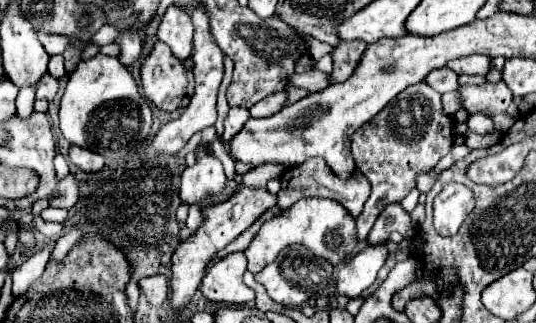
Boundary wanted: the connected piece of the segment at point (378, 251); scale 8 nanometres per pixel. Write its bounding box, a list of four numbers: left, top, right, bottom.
[337,243,389,299]

